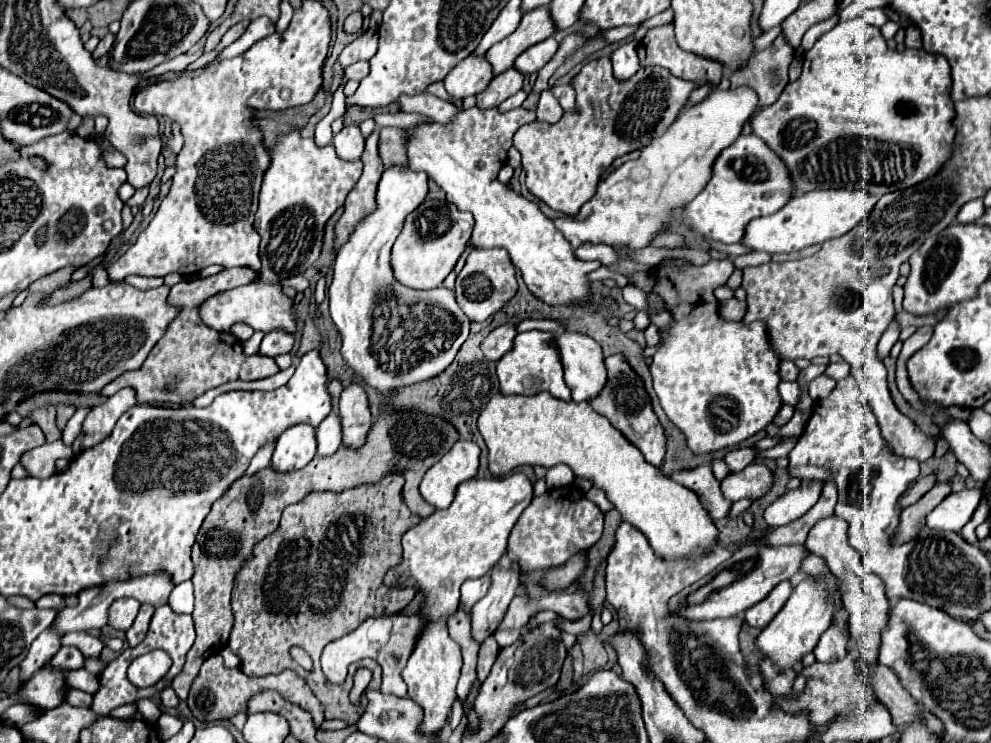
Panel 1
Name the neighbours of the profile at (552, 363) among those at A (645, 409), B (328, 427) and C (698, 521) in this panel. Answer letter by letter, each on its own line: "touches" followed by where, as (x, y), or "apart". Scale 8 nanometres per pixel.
A: apart
B: apart
C: touches (536, 394)

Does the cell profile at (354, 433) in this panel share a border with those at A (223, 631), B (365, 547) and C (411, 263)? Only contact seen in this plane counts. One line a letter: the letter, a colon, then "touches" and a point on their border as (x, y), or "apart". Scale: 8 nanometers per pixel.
A: touches (360, 445)
B: apart
C: apart

